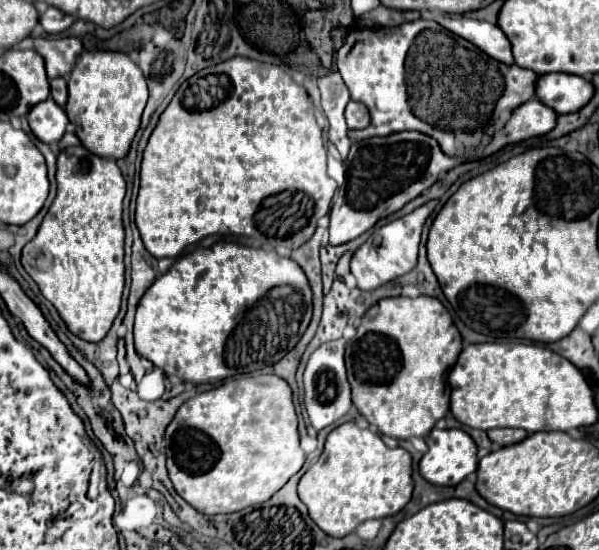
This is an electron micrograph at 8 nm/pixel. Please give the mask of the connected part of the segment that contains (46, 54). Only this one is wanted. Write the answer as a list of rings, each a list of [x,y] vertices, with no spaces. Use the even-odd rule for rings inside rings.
[[[35,37],[35,51],[45,59],[47,77],[65,77],[71,73],[83,45],[77,37],[65,37],[65,39],[43,39]]]

